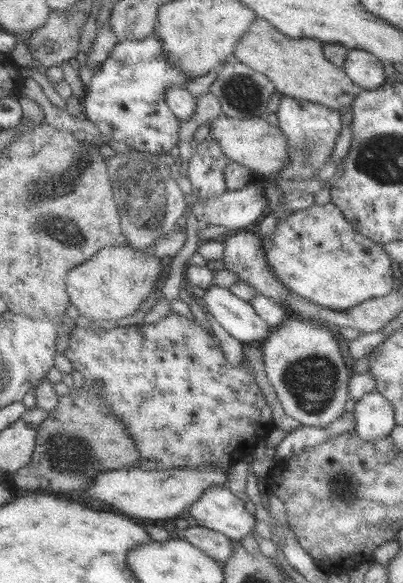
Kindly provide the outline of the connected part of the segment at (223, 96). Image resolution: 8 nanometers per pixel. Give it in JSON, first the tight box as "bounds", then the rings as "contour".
{"bounds":[209,62,274,118],"contour":[[[236,62],[234,64],[224,63],[217,69],[215,80],[210,84],[209,91],[218,99],[221,114],[230,118],[254,118],[263,117],[268,114],[266,103],[274,85],[267,76],[252,70],[249,66]]]}

